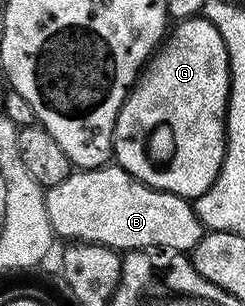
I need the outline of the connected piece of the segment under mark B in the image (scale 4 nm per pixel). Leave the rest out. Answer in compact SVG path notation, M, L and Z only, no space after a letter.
M108 163L99 169L73 171L61 183L50 186L45 193L45 207L49 215L51 232L56 238L67 237L72 242L88 241L110 249L174 249L190 251L205 232L204 222L186 197L178 197L141 183L131 173L126 173L117 163Z

